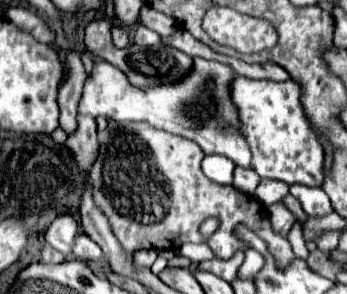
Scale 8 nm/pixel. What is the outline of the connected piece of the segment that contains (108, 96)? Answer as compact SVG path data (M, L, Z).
M194 57L192 71L180 79L180 83L160 85L160 87L132 87L128 77L106 61L96 61L78 103L80 113L92 117L104 115L116 123L148 123L156 129L180 135L200 145L206 155L224 155L232 159L238 167L252 165L252 153L240 131L240 115L232 103L232 79L236 77L234 69L220 61L208 61Z

